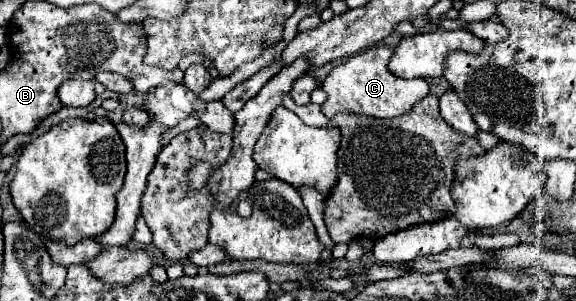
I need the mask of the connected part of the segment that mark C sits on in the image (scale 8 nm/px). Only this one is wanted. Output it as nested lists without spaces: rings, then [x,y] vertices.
[[[372,47],[334,67],[322,83],[322,89],[328,93],[328,99],[322,103],[324,115],[332,119],[338,113],[356,113],[376,119],[392,119],[410,113],[410,109],[428,95],[430,83],[424,79],[402,79],[392,75],[388,71],[390,55],[390,47]]]

